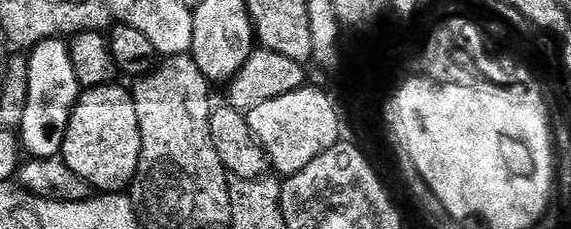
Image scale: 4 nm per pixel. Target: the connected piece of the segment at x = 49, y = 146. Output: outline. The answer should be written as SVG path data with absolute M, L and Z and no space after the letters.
M64 38L43 40L28 52L27 58L29 61L27 113L23 113L19 142L32 158L55 159L60 156L63 149L73 106L76 105L83 88L75 77L75 65L71 65L69 44Z

